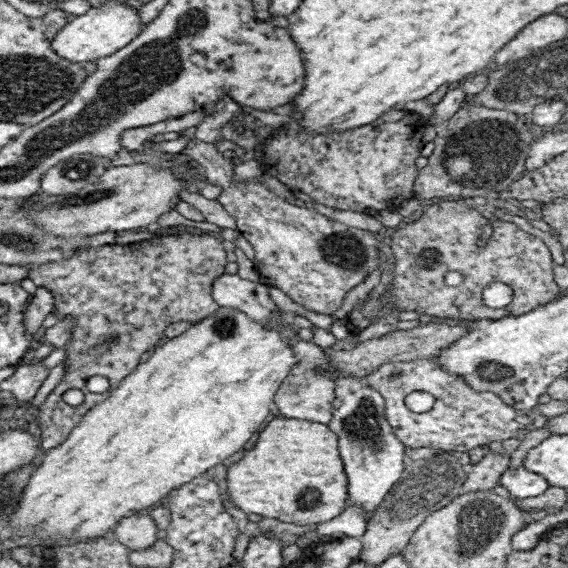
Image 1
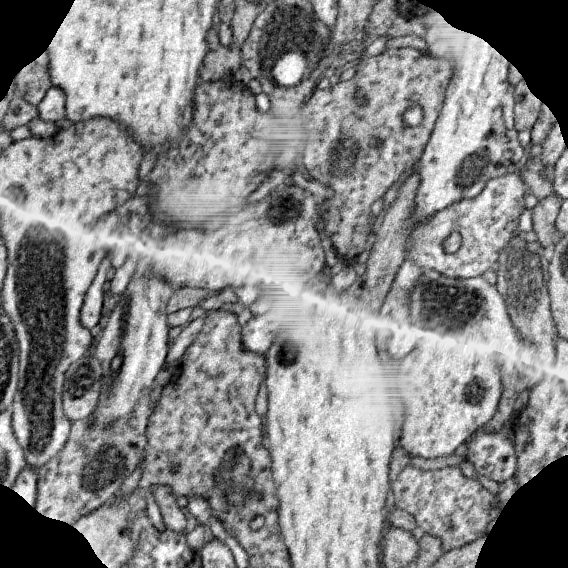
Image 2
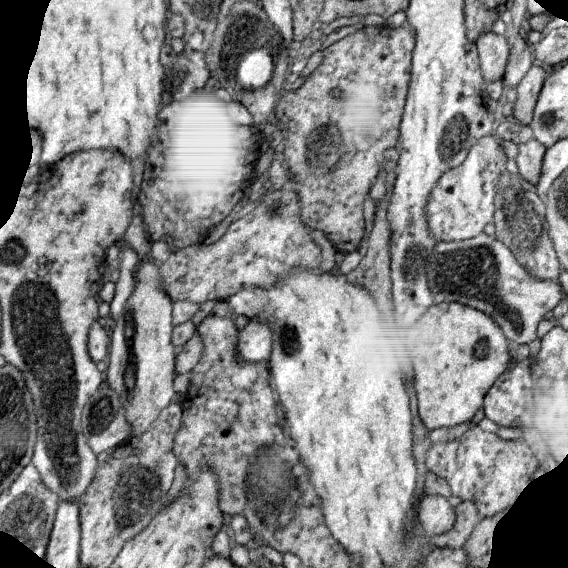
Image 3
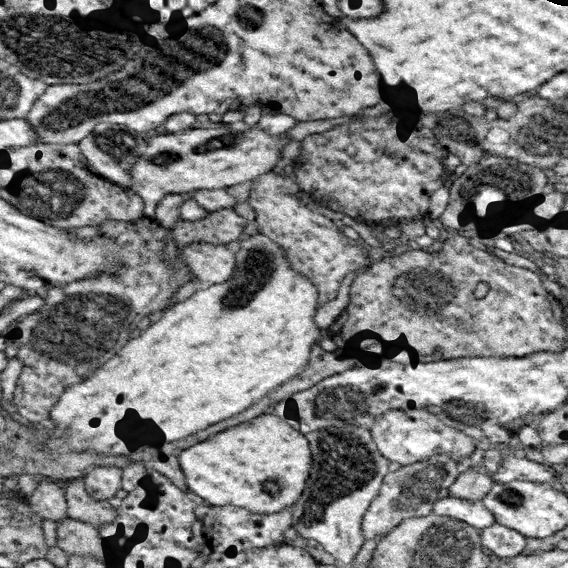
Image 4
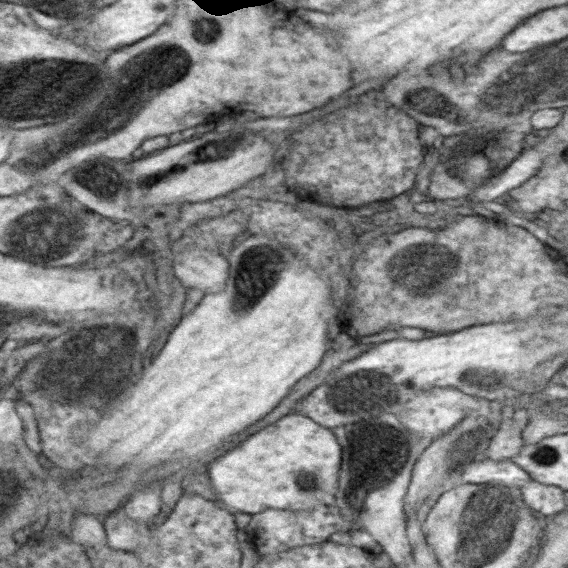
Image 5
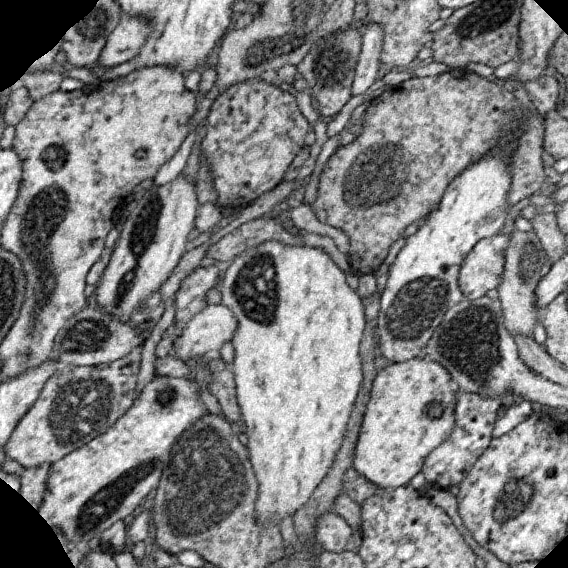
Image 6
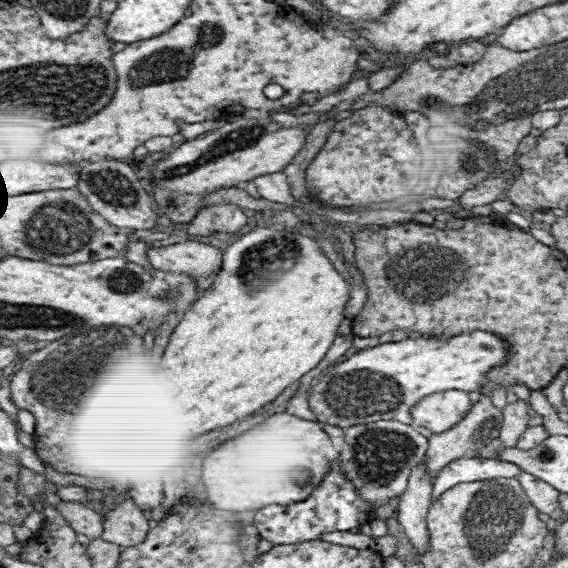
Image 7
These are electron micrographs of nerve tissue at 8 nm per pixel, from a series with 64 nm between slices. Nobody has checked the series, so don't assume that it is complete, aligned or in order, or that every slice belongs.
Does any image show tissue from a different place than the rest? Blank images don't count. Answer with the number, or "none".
none

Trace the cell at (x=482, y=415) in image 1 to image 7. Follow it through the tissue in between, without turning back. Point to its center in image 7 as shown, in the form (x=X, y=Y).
(x=440, y=411)

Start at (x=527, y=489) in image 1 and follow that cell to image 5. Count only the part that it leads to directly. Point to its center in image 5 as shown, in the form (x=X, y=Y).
(x=507, y=472)

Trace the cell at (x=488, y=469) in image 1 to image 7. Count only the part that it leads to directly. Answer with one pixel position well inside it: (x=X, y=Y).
(x=516, y=415)

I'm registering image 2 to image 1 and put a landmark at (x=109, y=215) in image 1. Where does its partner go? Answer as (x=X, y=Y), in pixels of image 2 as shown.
(x=131, y=386)

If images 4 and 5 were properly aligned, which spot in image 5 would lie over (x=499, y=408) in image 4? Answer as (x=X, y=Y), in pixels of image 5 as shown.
(x=517, y=368)

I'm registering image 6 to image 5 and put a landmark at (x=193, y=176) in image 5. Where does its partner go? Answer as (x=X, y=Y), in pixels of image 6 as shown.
(x=143, y=270)

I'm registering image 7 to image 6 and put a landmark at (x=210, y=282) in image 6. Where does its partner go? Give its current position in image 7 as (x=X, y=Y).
(x=233, y=231)

